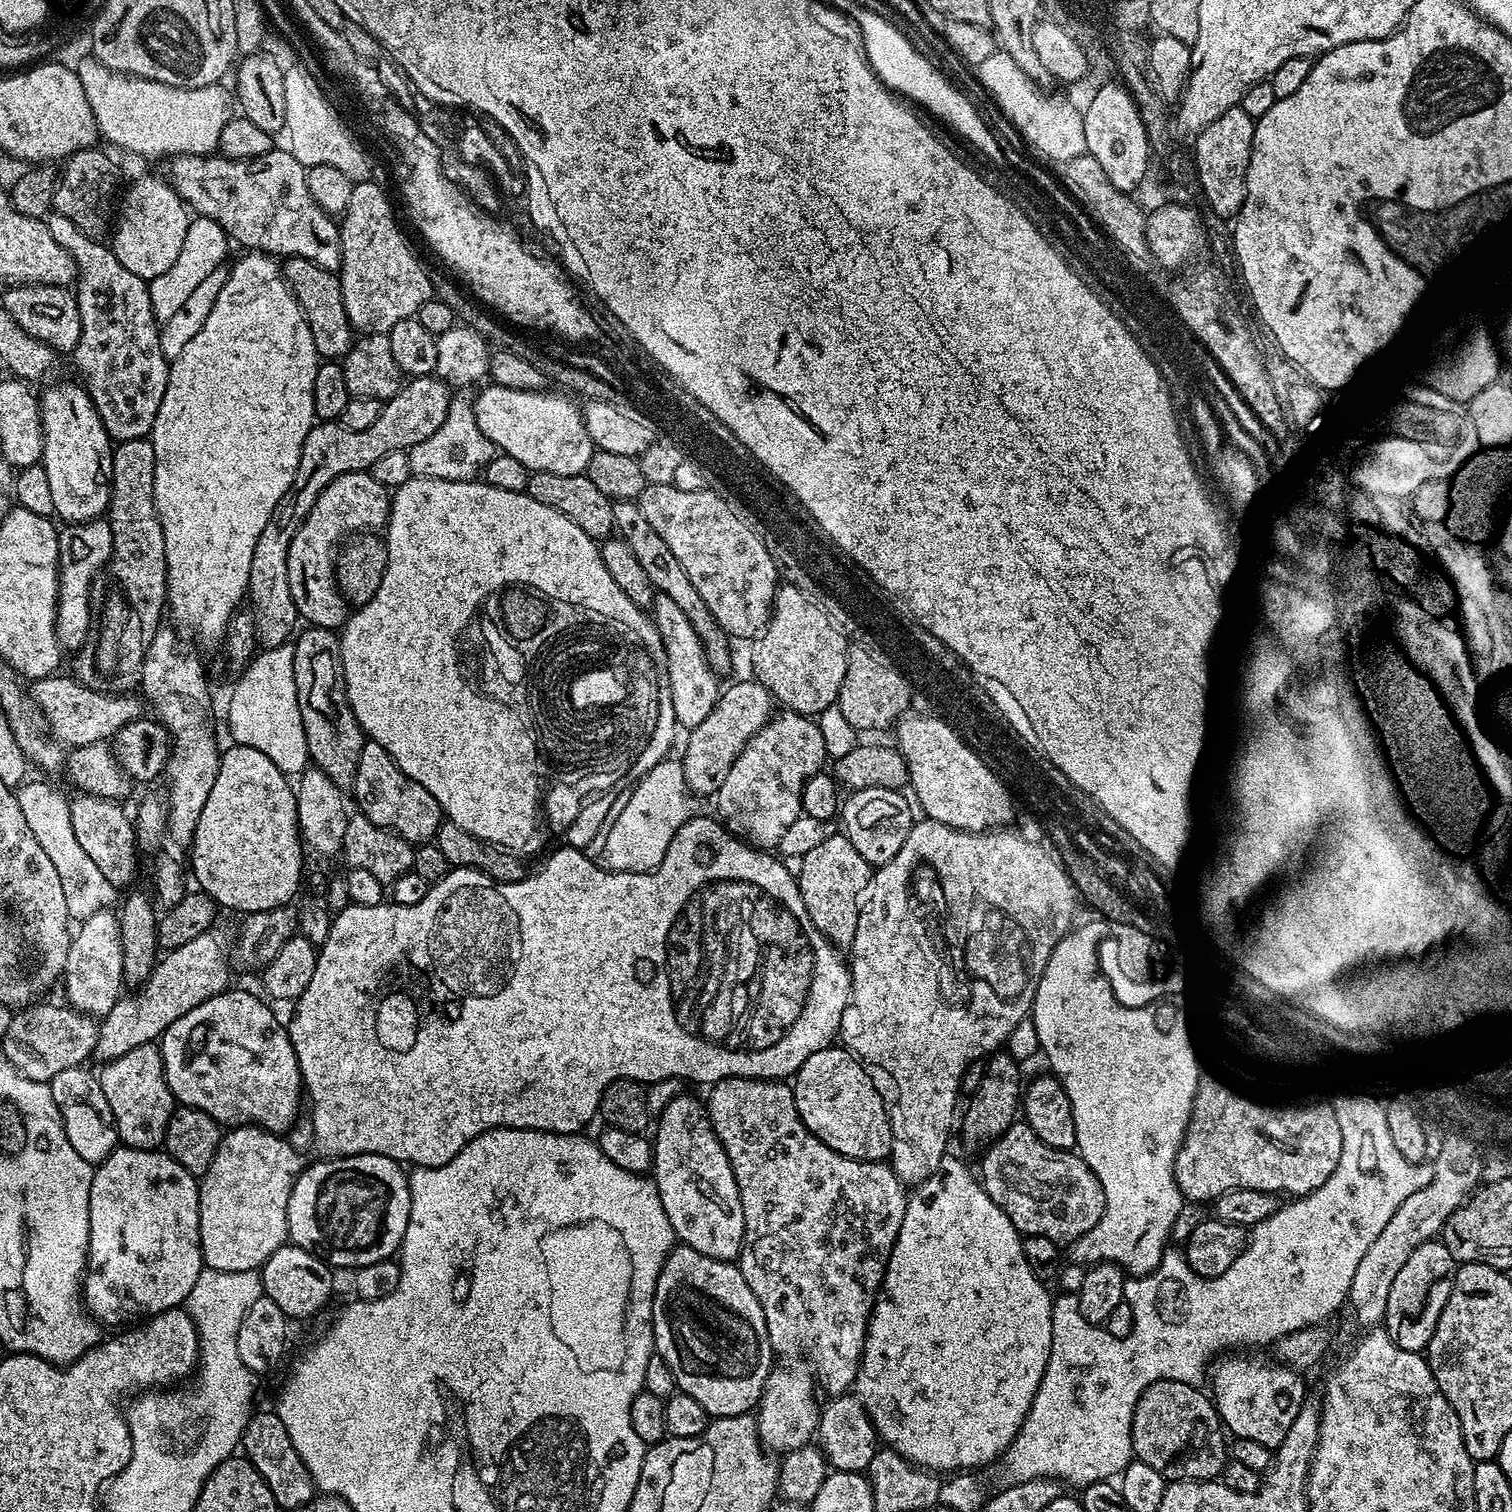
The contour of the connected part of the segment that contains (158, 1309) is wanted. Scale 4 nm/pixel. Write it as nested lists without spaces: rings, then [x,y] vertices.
[[[117,1146],[100,1164],[95,1165],[90,1186],[90,1238],[88,1239],[88,1263],[82,1281],[82,1304],[89,1316],[101,1325],[124,1324],[132,1326],[171,1308],[181,1307],[187,1301],[198,1274],[204,1271],[204,1259],[200,1249],[200,1185],[197,1177],[191,1176],[186,1169],[163,1150],[147,1148],[126,1148]]]

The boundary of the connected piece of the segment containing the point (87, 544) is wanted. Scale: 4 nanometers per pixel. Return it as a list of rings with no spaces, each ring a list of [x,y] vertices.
[[[104,518],[87,520],[84,524],[64,524],[59,533],[60,593],[56,599],[56,637],[61,649],[79,650],[86,642],[92,621],[92,582],[108,566],[114,550],[114,534]]]

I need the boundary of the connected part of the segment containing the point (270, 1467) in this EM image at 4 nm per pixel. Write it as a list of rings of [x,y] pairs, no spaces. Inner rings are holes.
[[[256,1410],[249,1415],[242,1437],[242,1452],[254,1470],[262,1474],[266,1486],[270,1486],[270,1494],[274,1494],[274,1502],[281,1510],[298,1510],[317,1495],[318,1489],[310,1478],[310,1470],[306,1470],[306,1462],[298,1458],[298,1450],[294,1450],[294,1442],[290,1442],[290,1434],[286,1434],[286,1426],[282,1426],[282,1418],[275,1411]]]

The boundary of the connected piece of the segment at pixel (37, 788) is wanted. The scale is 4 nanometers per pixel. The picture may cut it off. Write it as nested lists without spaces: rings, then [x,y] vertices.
[[[40,780],[27,781],[17,787],[16,797],[34,838],[49,855],[50,862],[57,868],[61,879],[62,894],[65,895],[67,912],[71,919],[81,921],[98,910],[95,902],[102,902],[114,894],[112,884],[98,871],[98,866],[87,857],[78,843],[70,821],[70,812],[66,796],[62,796],[54,787]]]

